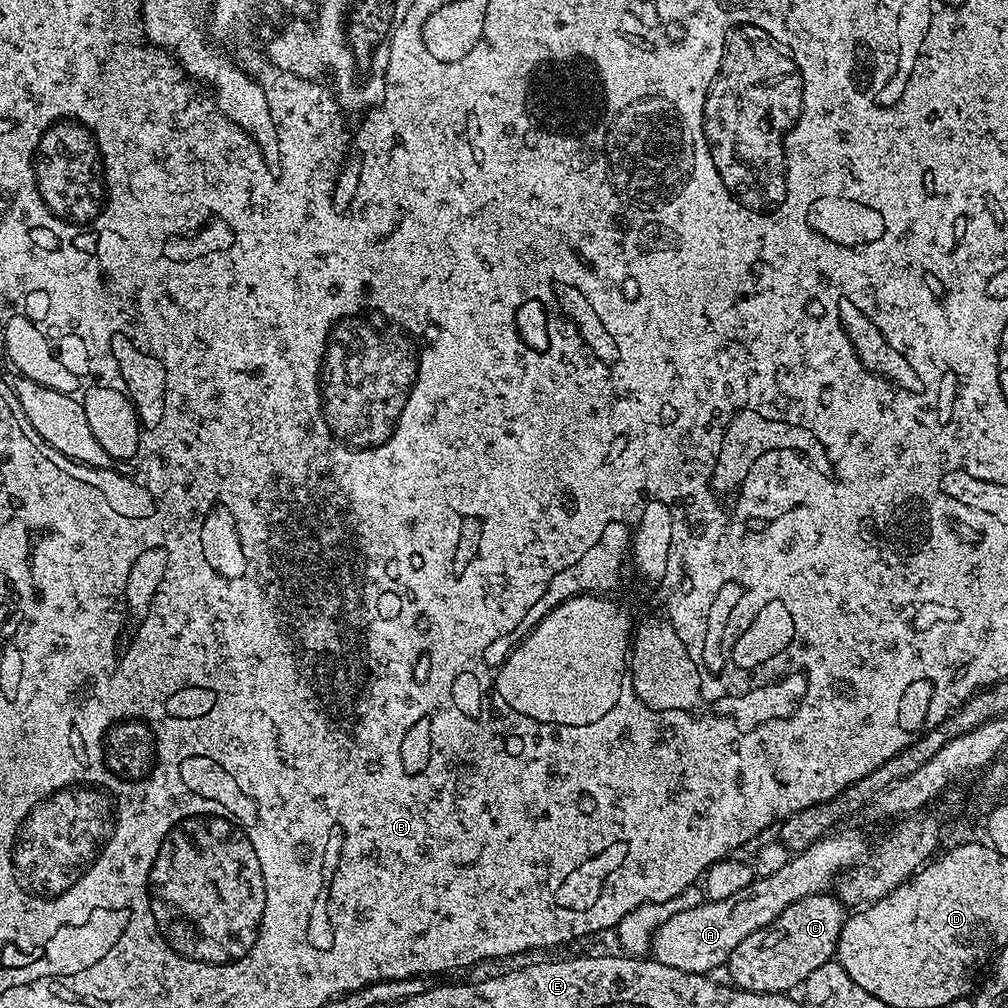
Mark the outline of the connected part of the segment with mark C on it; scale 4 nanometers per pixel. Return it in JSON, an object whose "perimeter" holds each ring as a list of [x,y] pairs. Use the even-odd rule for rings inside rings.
{"perimeter":[[[835,895],[807,896],[794,902],[770,926],[758,929],[738,944],[726,965],[727,979],[741,992],[788,994],[791,988],[799,989],[818,966],[835,957],[845,919],[845,905]]]}

